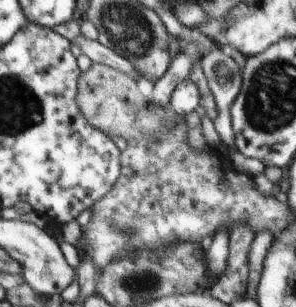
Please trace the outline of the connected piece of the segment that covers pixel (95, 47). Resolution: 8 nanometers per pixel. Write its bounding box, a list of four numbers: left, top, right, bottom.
[72,34,139,80]

